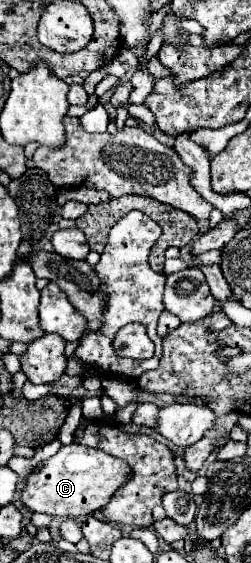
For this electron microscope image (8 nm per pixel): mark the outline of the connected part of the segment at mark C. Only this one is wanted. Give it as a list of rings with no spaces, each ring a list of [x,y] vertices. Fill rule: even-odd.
[[[70,443],[62,445],[54,457],[36,465],[36,469],[26,477],[20,497],[30,511],[62,517],[90,515],[108,503],[108,499],[126,481],[128,475],[130,469],[124,461],[100,449]]]

